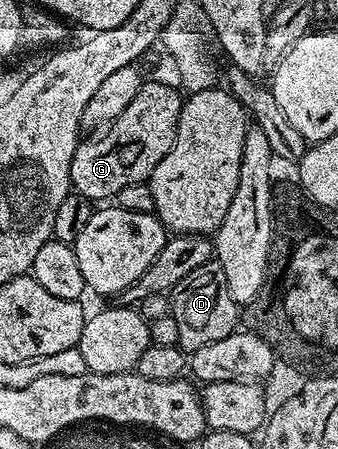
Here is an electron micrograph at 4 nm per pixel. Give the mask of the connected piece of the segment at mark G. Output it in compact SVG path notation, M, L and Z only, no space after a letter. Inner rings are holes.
M146 81L137 97L114 123L108 125L97 138L99 140L87 138L75 148L73 162L70 163L72 189L92 202L105 202L109 197L118 197L126 186L146 183L157 163L175 144L182 101L183 96L178 89Z

